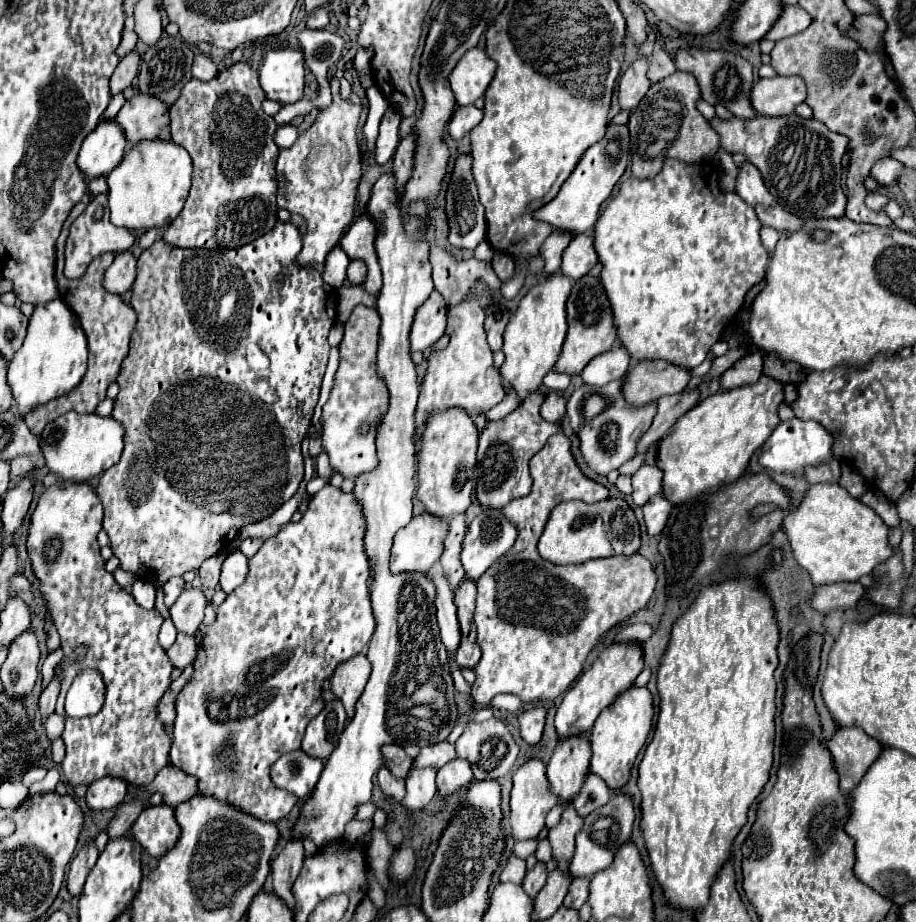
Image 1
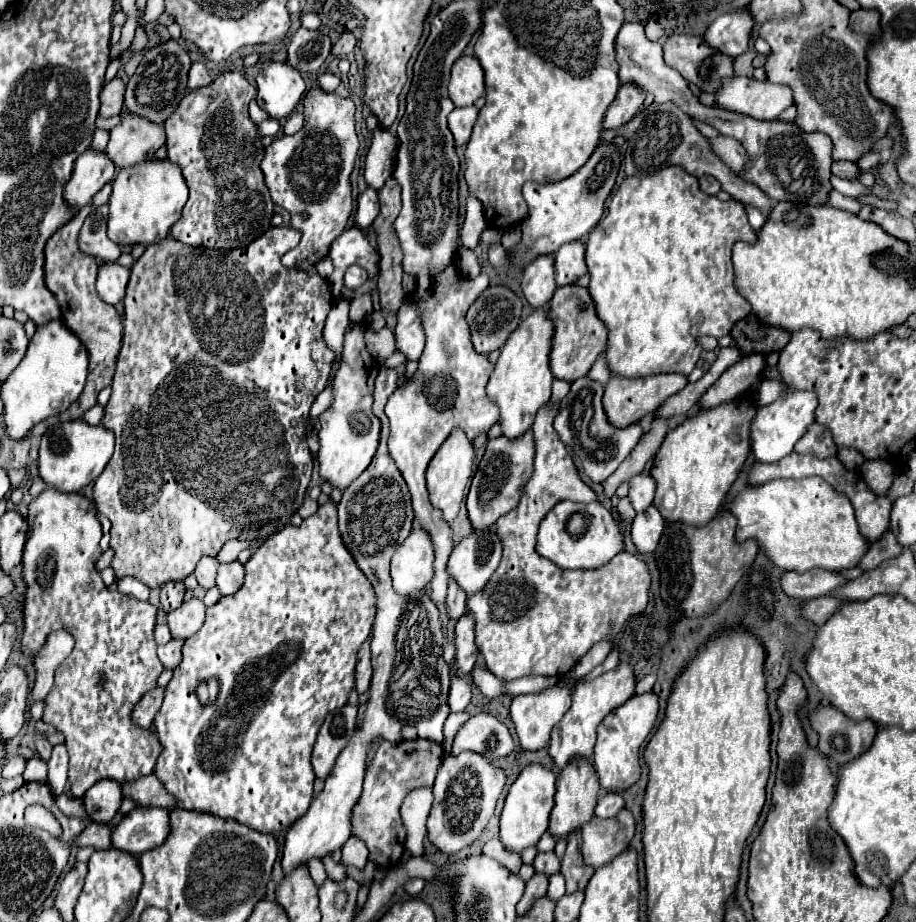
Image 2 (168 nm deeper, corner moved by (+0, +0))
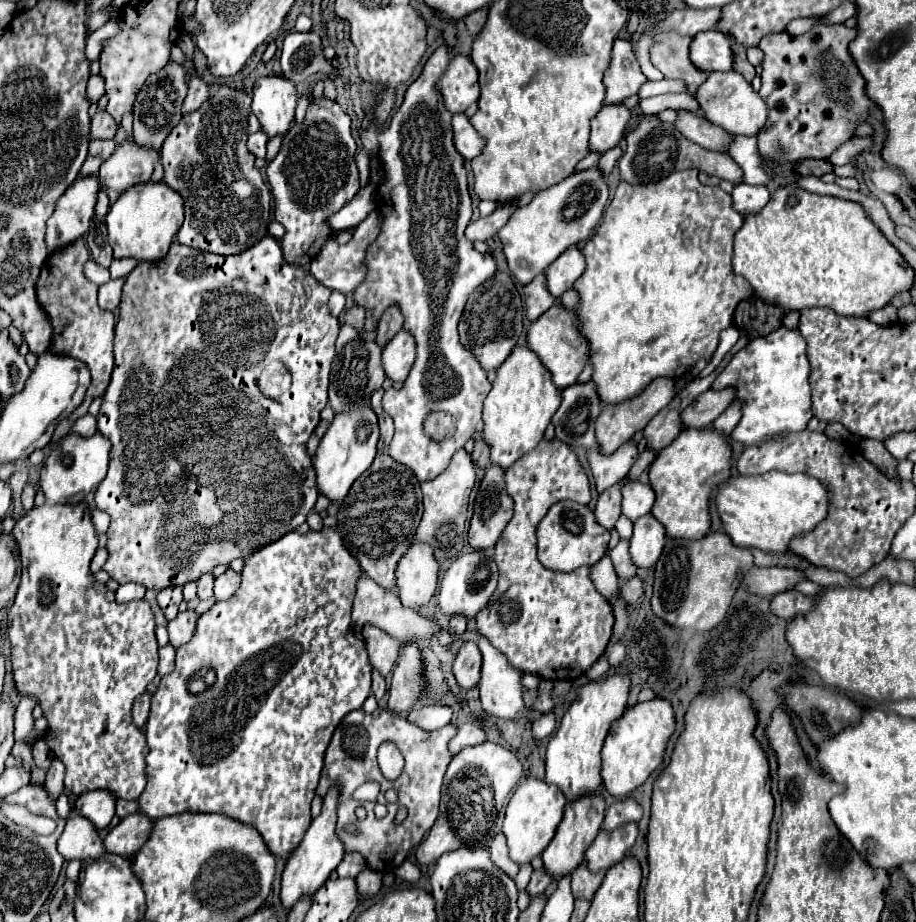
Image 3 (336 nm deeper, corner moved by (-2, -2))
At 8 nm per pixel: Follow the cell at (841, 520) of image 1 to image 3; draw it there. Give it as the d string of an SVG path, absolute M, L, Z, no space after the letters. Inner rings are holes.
M768 471L764 475L738 475L716 485L716 509L724 533L738 547L758 547L768 553L786 551L792 537L812 531L828 515L824 485L804 473Z

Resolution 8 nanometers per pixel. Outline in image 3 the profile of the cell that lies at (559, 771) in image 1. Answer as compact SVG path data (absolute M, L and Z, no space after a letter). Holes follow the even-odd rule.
M600 793L580 797L580 799L570 801L566 805L566 813L564 813L562 825L558 825L558 833L554 835L554 841L550 841L550 845L542 853L544 869L548 873L552 873L554 879L560 879L564 875L570 875L584 861L584 853L586 853L588 845L594 841L594 837L602 829L604 811L606 811L606 805L604 805L604 799L602 799Z

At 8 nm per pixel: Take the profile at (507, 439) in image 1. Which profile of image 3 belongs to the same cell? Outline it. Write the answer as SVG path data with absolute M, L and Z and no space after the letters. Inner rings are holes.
M492 465L486 471L476 495L474 517L468 529L468 541L472 549L492 549L512 515L514 503L506 493L504 471L498 465Z

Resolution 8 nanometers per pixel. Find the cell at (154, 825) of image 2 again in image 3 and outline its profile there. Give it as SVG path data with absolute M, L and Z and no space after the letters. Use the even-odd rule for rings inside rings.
M134 813L124 817L104 839L104 847L108 853L116 853L122 857L132 857L150 837L152 819L142 813Z

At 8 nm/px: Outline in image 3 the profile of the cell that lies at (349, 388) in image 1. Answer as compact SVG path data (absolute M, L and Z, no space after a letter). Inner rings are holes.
M360 407L352 413L338 413L324 433L316 455L312 457L312 465L316 471L316 485L322 495L326 495L332 503L340 503L352 483L372 465L376 457L378 443L378 419L370 407Z

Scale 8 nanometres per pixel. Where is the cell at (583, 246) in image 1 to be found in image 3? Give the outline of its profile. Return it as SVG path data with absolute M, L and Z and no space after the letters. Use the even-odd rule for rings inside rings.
M570 247L564 251L548 269L546 269L546 287L554 297L560 297L568 291L576 279L584 273L586 261L578 247Z

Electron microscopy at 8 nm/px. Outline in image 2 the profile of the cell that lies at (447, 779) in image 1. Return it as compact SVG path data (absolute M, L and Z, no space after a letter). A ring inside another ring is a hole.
M466 751L444 757L432 787L434 803L428 817L428 839L444 853L458 853L462 847L470 845L486 827L504 783L504 771L496 769L478 753Z

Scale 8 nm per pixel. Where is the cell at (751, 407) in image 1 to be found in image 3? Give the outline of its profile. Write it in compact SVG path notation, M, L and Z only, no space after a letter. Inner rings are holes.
M710 427L682 429L680 435L656 455L648 473L650 485L656 491L652 515L664 525L668 537L702 539L708 533L708 499L712 489L730 477L730 459L732 451L726 437Z

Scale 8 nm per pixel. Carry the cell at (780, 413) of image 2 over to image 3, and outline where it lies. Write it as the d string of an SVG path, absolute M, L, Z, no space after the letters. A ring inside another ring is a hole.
M782 325L766 337L752 339L712 383L714 391L732 387L734 401L742 403L742 419L734 427L732 439L742 445L758 445L772 435L806 429L812 419L808 377L810 361L806 357L806 341L798 329L786 329Z

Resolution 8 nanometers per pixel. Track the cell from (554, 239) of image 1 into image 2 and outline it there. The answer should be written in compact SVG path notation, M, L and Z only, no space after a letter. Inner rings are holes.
M540 255L530 265L524 267L522 291L528 303L536 309L548 303L556 291L556 275L554 275L554 257Z

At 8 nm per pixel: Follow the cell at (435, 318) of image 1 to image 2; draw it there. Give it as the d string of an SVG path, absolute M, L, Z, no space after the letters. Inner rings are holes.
M404 299L398 311L398 325L394 329L396 349L402 351L410 361L418 361L424 349L424 327L420 323L420 309L416 303Z

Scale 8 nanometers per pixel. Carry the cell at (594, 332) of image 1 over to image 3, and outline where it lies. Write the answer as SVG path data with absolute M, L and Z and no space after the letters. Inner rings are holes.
M558 303L552 305L540 319L536 319L526 335L526 345L538 355L542 365L550 371L552 383L558 389L566 389L576 383L576 377L582 373L584 365L588 363L588 341L578 331L574 323L574 313L560 307Z

